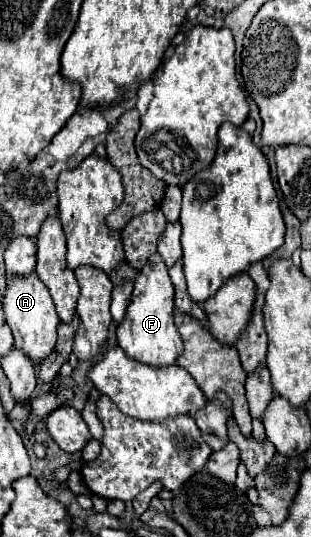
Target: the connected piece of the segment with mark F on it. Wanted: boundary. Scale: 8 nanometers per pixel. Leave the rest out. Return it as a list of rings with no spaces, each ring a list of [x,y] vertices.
[[[157,252],[147,260],[147,266],[143,266],[135,278],[131,302],[125,318],[117,326],[117,342],[129,358],[149,366],[171,366],[183,352],[181,336],[173,324],[173,284],[167,274],[167,266]]]

